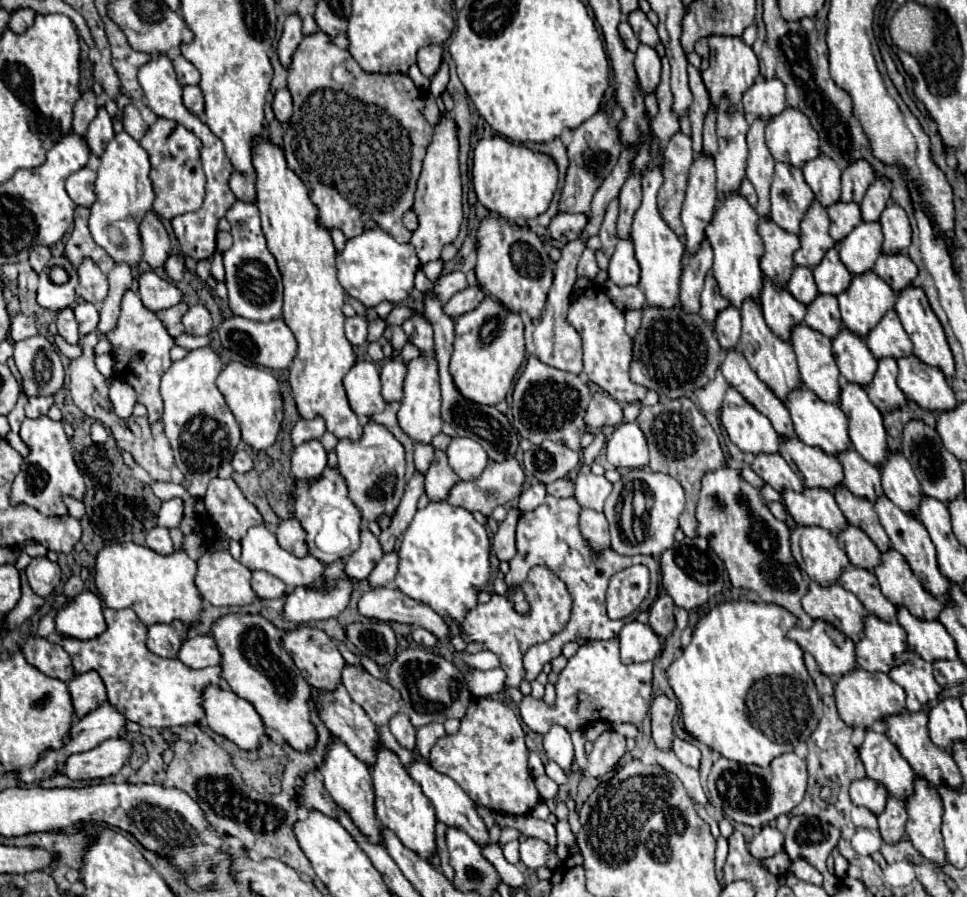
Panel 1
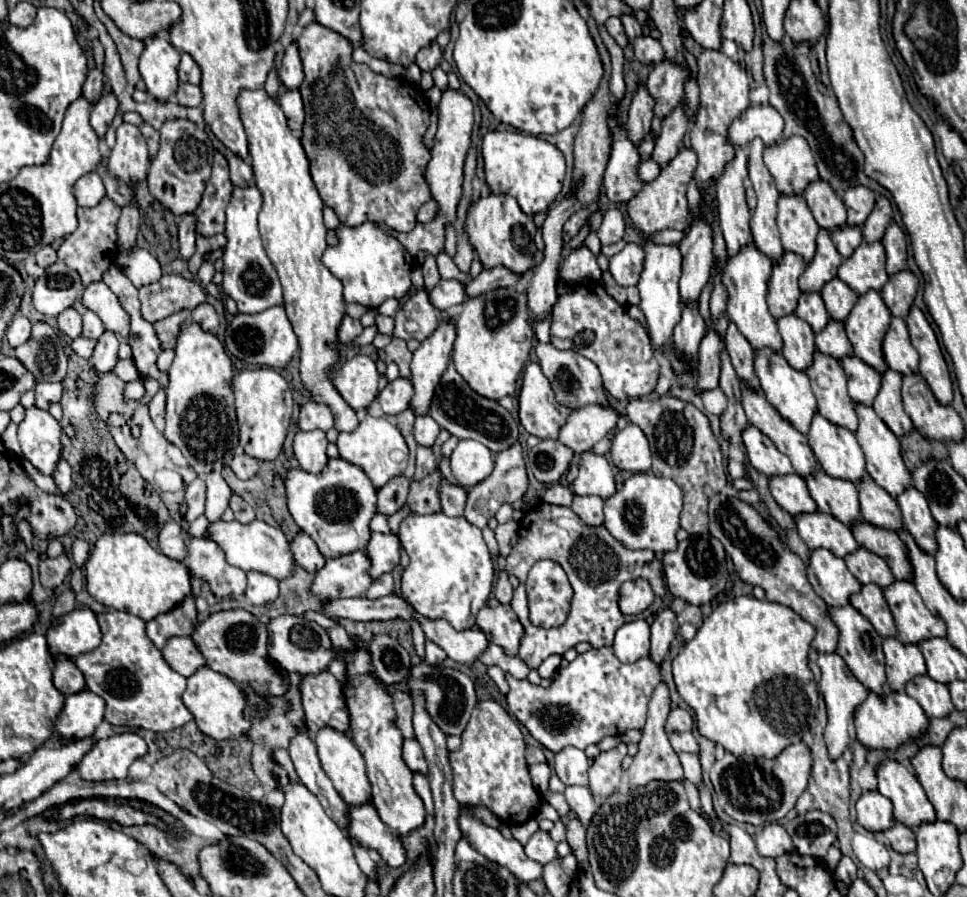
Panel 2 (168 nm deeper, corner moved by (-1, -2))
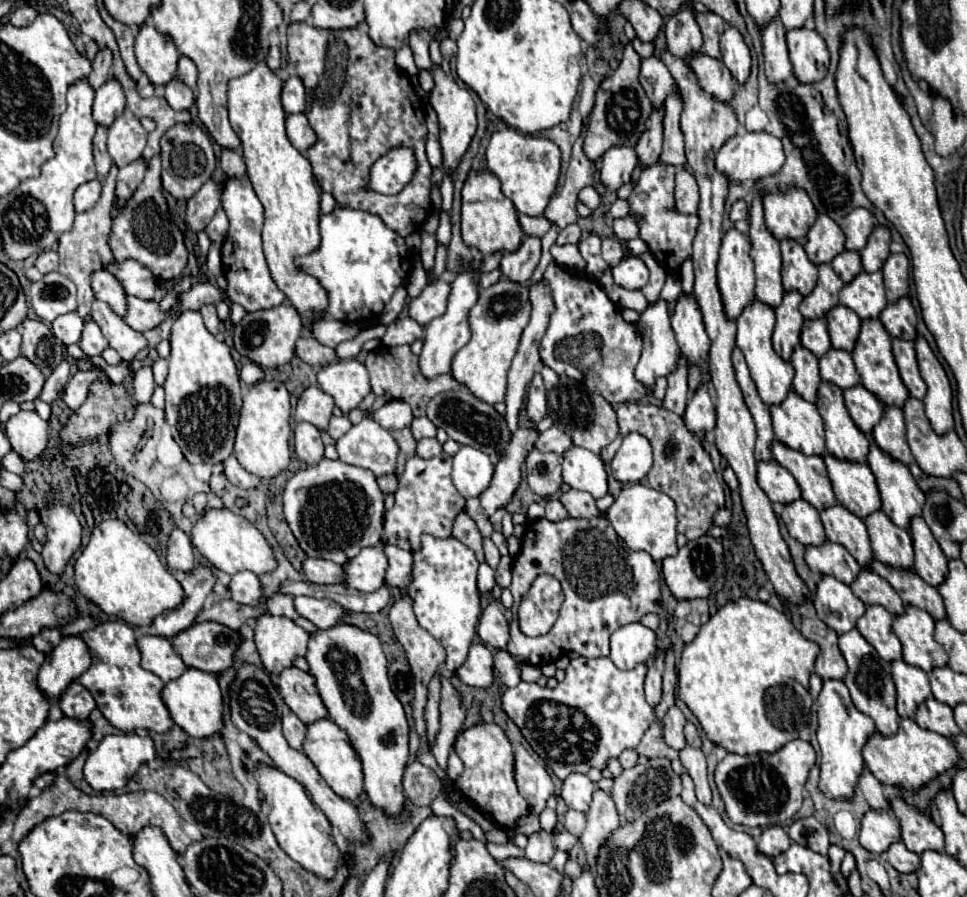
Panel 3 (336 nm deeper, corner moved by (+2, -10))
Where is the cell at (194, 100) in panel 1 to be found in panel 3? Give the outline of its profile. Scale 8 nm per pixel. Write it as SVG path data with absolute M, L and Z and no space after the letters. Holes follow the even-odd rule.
M172 78L164 86L164 98L170 104L170 108L174 108L174 110L188 110L194 104L194 90L188 88L186 84L182 84L182 80Z

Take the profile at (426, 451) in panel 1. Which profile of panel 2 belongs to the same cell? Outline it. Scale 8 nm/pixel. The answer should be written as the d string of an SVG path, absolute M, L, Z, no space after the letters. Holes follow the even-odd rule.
M419 416L415 420L415 440L417 440L417 444L431 448L437 434L439 434L439 424L431 416Z

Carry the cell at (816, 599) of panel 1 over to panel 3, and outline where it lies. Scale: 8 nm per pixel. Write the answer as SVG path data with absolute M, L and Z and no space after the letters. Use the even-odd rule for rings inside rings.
M850 630L840 636L840 650L848 662L848 676L844 678L846 688L850 690L854 706L870 716L876 724L876 730L884 736L892 736L898 732L898 712L896 712L896 692L894 692L894 680L890 674L890 664L884 662L878 652L864 640L864 636L858 630Z

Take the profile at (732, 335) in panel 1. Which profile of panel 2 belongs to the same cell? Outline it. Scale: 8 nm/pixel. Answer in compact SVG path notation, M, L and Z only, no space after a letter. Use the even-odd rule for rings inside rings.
M729 322L729 328L725 332L725 350L729 352L729 358L737 376L745 380L749 386L759 388L759 380L753 372L753 348L733 322Z

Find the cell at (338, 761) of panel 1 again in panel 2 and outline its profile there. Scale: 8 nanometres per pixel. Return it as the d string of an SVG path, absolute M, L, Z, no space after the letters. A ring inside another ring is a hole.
M333 728L319 730L317 736L315 736L315 744L317 744L317 754L319 754L319 760L321 760L321 766L323 766L325 774L331 778L339 796L347 804L367 804L369 798L371 798L371 784L367 780L365 760L361 756L359 748L343 732L337 732Z

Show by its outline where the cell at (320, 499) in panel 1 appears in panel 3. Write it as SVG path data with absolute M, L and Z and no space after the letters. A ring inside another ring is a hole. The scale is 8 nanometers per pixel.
M322 458L316 466L298 470L284 490L284 516L300 548L310 558L348 564L362 548L376 546L384 524L384 492L376 476L342 460Z

